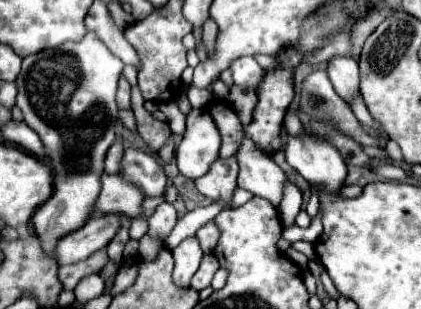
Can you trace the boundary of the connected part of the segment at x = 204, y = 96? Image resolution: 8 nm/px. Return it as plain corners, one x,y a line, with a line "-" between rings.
193,85
190,86
187,97
193,108
200,108
208,105
213,98
212,93
207,89
198,89

